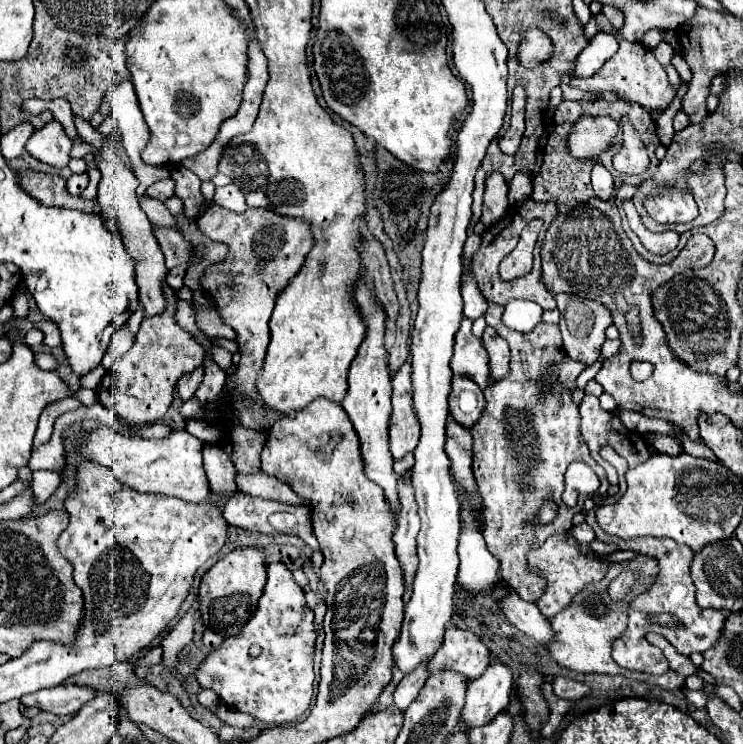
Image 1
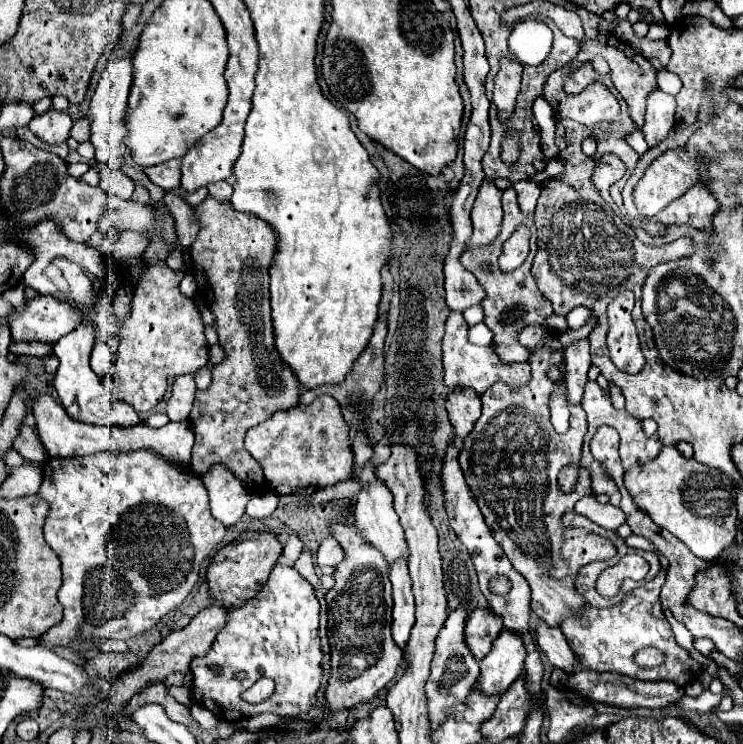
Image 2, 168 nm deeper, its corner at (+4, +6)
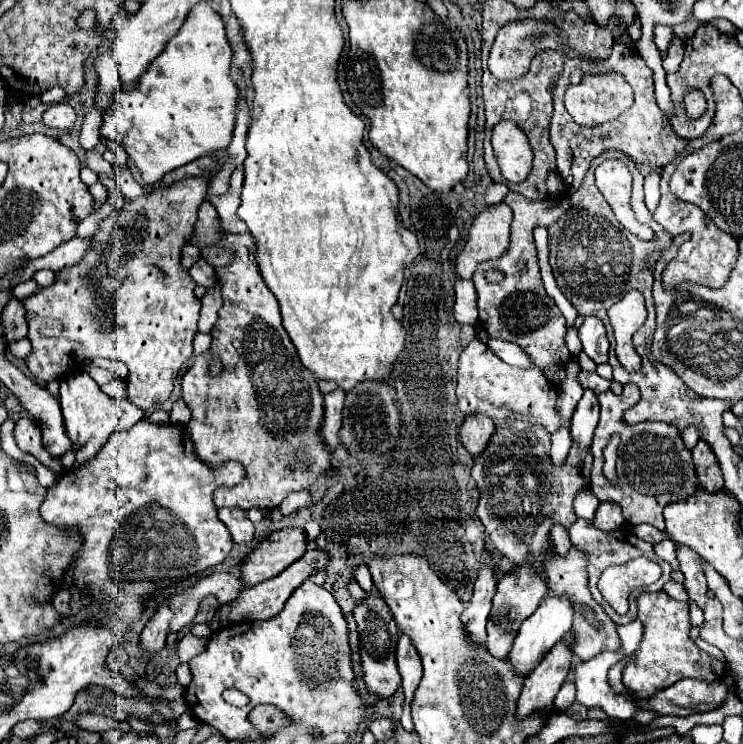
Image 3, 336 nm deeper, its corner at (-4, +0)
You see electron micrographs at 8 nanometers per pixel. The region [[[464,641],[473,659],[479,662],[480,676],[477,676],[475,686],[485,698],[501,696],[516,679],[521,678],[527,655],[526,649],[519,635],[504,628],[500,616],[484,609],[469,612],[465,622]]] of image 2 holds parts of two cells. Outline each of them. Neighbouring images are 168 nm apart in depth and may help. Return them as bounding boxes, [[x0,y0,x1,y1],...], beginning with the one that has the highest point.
[[464,609,504,662],[476,628,526,698]]

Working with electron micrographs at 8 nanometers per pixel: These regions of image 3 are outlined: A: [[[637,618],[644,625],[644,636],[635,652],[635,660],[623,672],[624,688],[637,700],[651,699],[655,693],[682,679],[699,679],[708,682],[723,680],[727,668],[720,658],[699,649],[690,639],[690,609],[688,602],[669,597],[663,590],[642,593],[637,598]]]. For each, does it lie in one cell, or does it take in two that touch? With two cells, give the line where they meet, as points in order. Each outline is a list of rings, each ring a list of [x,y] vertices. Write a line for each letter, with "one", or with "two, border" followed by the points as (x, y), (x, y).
A: one

